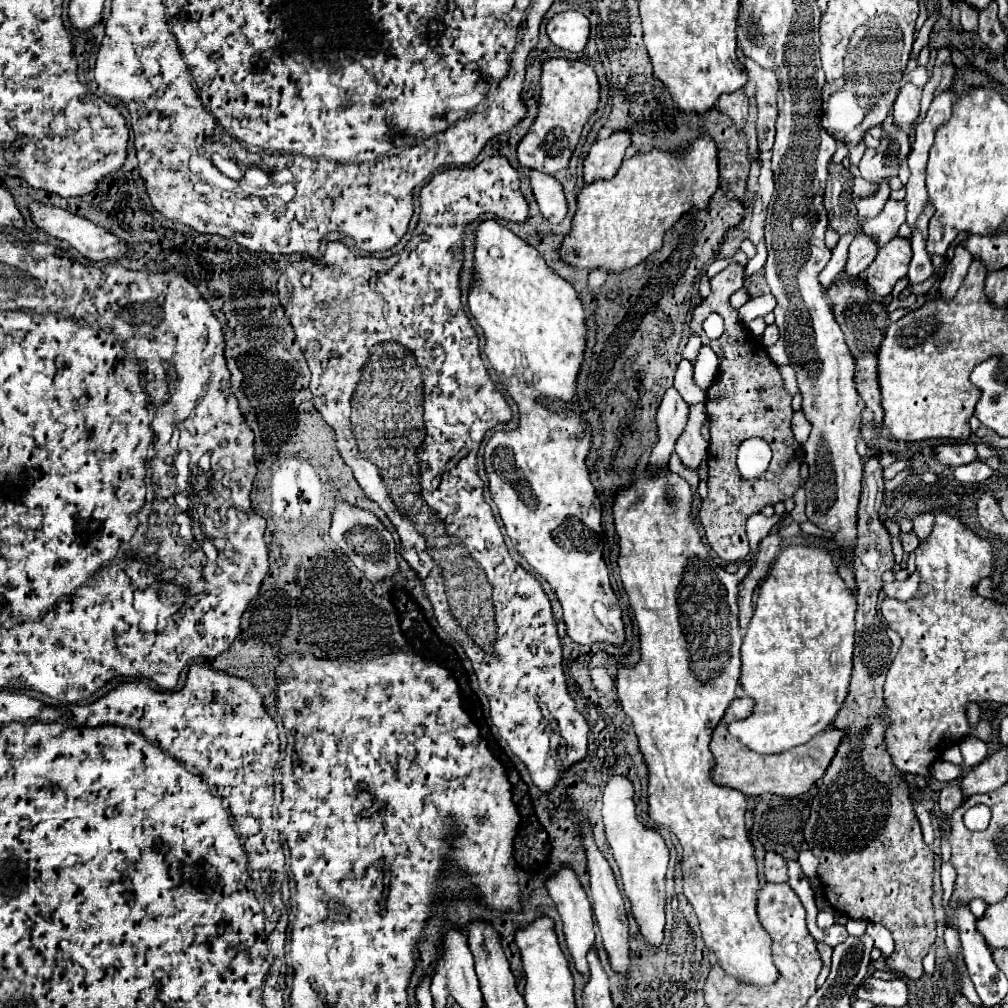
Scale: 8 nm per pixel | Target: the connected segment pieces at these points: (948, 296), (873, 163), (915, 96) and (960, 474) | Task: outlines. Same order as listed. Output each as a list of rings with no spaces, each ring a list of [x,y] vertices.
[[[956,246],[956,254],[954,254],[952,262],[948,264],[946,276],[942,278],[940,288],[938,288],[938,294],[944,300],[952,300],[952,296],[956,294],[956,290],[960,288],[966,272],[968,272],[970,264],[972,264],[972,254],[964,246]]]
[[[884,122],[880,146],[874,150],[868,148],[858,164],[862,178],[872,184],[878,184],[884,178],[896,176],[898,166],[902,160],[906,160],[908,152],[910,152],[908,132],[896,128],[894,122]]]
[[[912,82],[904,84],[900,88],[900,94],[898,98],[894,100],[894,122],[896,126],[906,126],[906,124],[912,124],[918,114],[920,114],[920,96],[922,96],[922,88],[914,86]]]
[[[974,460],[966,466],[954,468],[954,476],[960,482],[984,482],[994,474],[994,470],[984,460]]]

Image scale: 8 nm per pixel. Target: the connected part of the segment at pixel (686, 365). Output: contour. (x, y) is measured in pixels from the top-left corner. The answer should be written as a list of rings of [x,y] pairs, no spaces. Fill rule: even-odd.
[[[682,358],[678,365],[673,386],[687,404],[705,401],[705,392],[693,380],[693,365],[685,358]]]

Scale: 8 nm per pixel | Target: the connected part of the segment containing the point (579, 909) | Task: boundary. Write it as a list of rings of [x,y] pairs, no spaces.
[[[564,866],[560,868],[548,882],[546,882],[546,888],[558,908],[558,914],[564,922],[564,936],[566,936],[566,946],[568,946],[568,952],[574,960],[574,966],[576,970],[588,980],[588,962],[586,962],[586,954],[594,948],[594,914],[592,914],[592,906],[586,898],[586,892],[582,890],[576,874]]]

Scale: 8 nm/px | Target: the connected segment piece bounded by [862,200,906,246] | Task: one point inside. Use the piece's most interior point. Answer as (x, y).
(885, 225)

